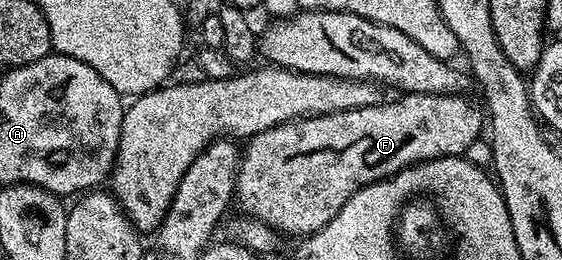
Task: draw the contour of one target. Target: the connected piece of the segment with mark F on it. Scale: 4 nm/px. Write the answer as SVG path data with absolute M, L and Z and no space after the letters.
M407 92L399 95L399 100L390 100L379 102L372 106L364 106L363 108L353 108L352 110L340 110L339 112L329 112L323 116L302 116L298 120L289 120L283 124L272 126L268 130L264 130L260 134L249 137L244 144L244 155L241 157L238 166L238 187L236 189L236 204L239 204L241 211L248 216L254 216L260 222L282 232L302 232L301 234L309 234L318 232L328 222L332 222L332 218L336 218L336 214L340 214L340 210L344 206L344 202L348 202L348 198L352 198L354 192L358 192L364 186L375 184L378 180L386 180L390 176L394 176L398 172L402 172L405 168L411 168L413 164L422 164L426 160L439 160L445 156L465 157L466 152L478 140L478 135L484 132L484 112L481 107L478 108L470 100L465 100L465 95L449 96L448 94L420 94L419 92Z

